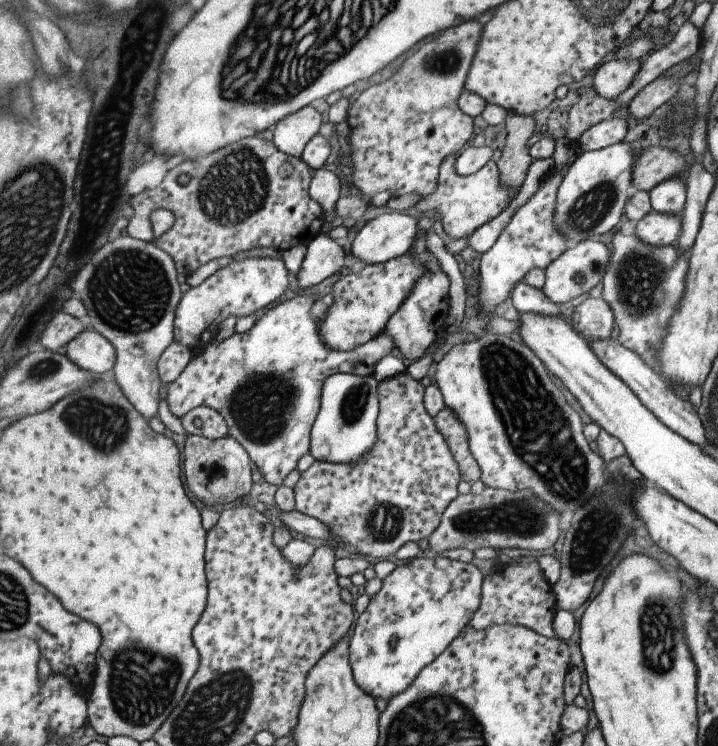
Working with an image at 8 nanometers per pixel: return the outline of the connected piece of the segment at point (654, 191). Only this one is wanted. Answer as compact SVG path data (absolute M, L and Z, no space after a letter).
M677 175L650 188L648 193L652 210L665 214L681 214L685 191L684 183Z

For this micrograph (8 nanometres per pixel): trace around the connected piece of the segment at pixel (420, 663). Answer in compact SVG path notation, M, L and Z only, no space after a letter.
M443 555L415 558L397 565L382 579L379 591L369 597L365 610L358 616L348 646L348 661L356 685L370 697L387 700L410 685L415 675L429 664L468 625L480 601L482 576L470 563Z

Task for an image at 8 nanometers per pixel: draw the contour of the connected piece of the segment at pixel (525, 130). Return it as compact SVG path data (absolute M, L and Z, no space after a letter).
M508 112L503 128L505 142L493 161L500 172L502 185L510 190L511 201L525 178L527 167L533 162L528 153L527 140L535 130L535 120L531 116Z

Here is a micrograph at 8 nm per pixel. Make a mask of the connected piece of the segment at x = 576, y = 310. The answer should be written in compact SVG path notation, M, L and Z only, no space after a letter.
M585 298L573 307L568 319L572 327L587 341L609 339L614 318L608 304L601 298Z

